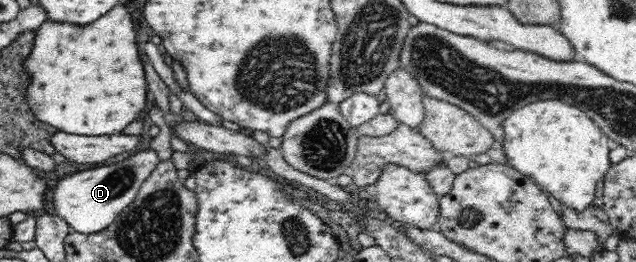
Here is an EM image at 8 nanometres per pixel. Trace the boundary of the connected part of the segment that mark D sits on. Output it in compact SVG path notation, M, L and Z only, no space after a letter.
M149 147L138 150L120 162L91 167L66 176L57 182L54 188L55 214L63 218L73 228L73 232L100 232L110 226L115 217L134 202L144 180L154 172L159 162L158 153Z

